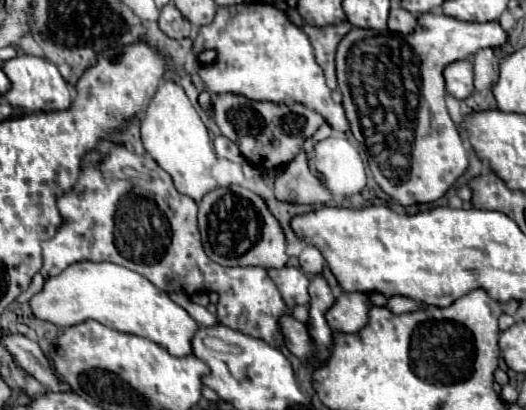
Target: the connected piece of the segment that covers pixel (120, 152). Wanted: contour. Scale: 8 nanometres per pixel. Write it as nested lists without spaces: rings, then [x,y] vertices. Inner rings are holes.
[[[99,141],[99,145],[87,153],[77,185],[59,197],[57,209],[63,217],[63,225],[57,229],[55,237],[41,245],[45,251],[45,267],[41,267],[39,273],[45,279],[59,275],[75,261],[109,261],[137,271],[167,293],[179,291],[189,296],[217,291],[217,317],[223,325],[259,337],[273,347],[283,343],[279,317],[289,313],[289,309],[267,271],[259,267],[239,269],[215,265],[205,255],[201,243],[197,203],[177,193],[171,177],[149,155],[135,155],[123,145]],[[121,211],[125,211],[129,221],[125,229],[121,229],[123,247],[119,249],[115,243],[115,227]]]

